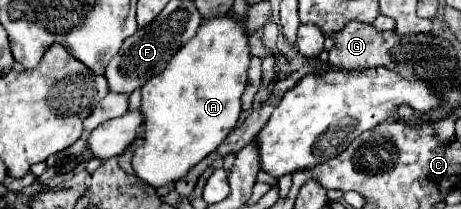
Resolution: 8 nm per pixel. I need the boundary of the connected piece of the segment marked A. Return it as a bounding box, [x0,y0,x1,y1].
[132,16,250,188]

